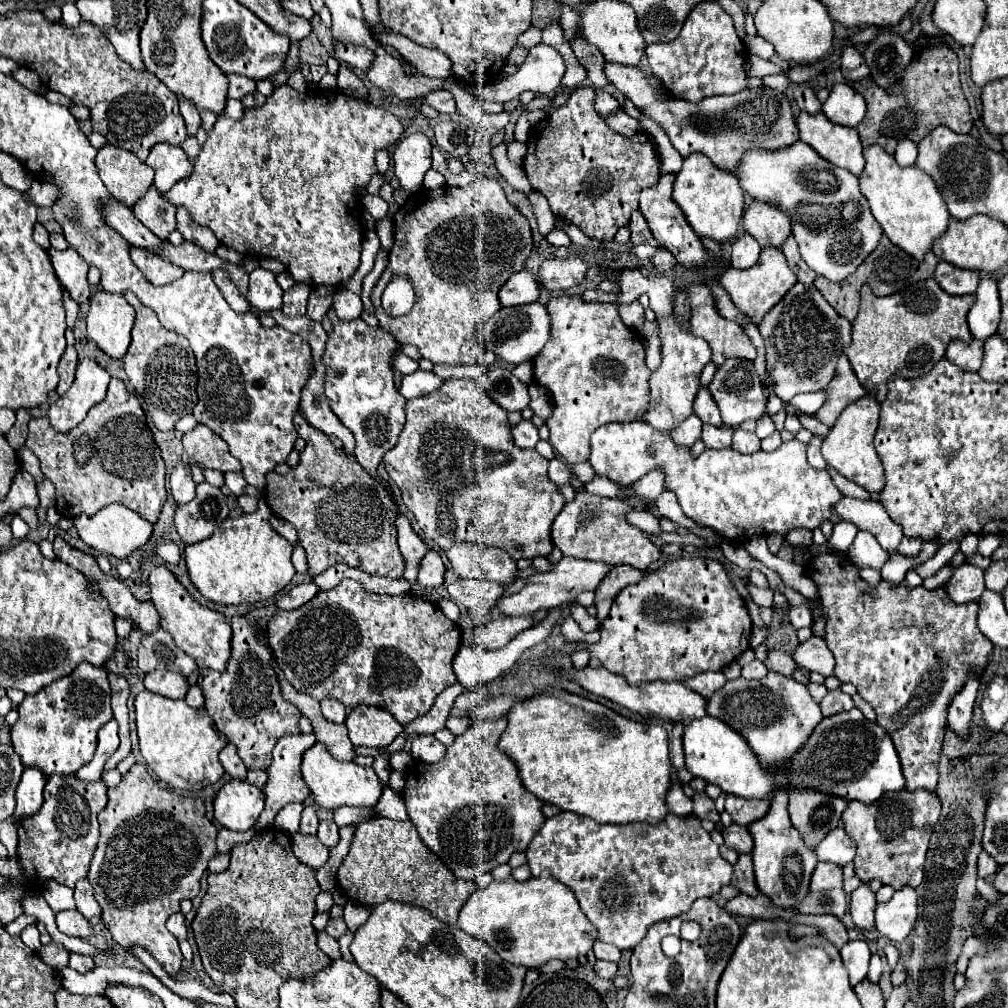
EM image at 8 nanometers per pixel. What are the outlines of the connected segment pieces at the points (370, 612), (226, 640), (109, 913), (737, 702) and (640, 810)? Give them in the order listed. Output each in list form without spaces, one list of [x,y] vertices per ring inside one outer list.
[[[344,580],[332,590],[320,590],[302,608],[276,612],[268,620],[266,632],[278,666],[298,692],[314,700],[336,698],[348,708],[360,704],[380,706],[392,712],[400,724],[424,716],[432,708],[436,696],[456,682],[452,660],[462,644],[462,632],[436,604],[416,594],[380,596],[364,590],[362,584],[354,580]]]
[[[158,566],[152,570],[148,578],[148,586],[152,592],[152,602],[160,614],[160,626],[168,630],[174,638],[174,642],[196,660],[198,668],[212,668],[218,672],[224,672],[228,660],[230,660],[230,642],[232,642],[232,628],[226,622],[226,618],[218,612],[212,612],[192,600],[188,596],[186,588],[174,578],[174,574],[166,566]]]
[[[134,764],[116,788],[108,790],[108,804],[98,814],[100,840],[90,862],[88,882],[94,888],[94,896],[102,906],[102,922],[108,928],[116,946],[130,950],[132,946],[146,948],[156,962],[168,972],[180,972],[182,956],[178,940],[168,932],[166,920],[180,910],[180,900],[196,898],[200,892],[200,878],[208,868],[208,860],[218,852],[216,826],[206,818],[206,808],[200,798],[180,796],[166,788],[160,788],[146,772],[144,764]]]
[[[768,672],[762,680],[728,680],[720,692],[708,698],[708,714],[744,736],[766,768],[784,766],[822,720],[820,706],[810,696],[808,686],[776,672]]]
[[[544,690],[508,712],[508,728],[500,738],[500,748],[516,760],[526,790],[562,810],[588,816],[602,824],[658,824],[670,814],[666,794],[672,786],[672,764],[668,760],[666,730],[658,724],[644,726],[616,714],[604,704],[562,690]]]

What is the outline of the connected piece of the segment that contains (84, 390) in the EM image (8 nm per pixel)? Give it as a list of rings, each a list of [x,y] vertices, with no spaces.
[[[80,360],[72,386],[50,406],[48,418],[52,428],[58,432],[68,432],[78,426],[78,422],[86,418],[88,410],[104,400],[108,382],[110,374],[94,360]]]

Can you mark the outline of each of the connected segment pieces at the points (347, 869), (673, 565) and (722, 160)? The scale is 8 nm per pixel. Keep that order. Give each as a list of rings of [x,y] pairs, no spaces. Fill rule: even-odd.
[[[374,816],[356,826],[350,852],[338,870],[338,888],[346,898],[366,906],[378,906],[384,900],[416,904],[434,918],[456,924],[458,912],[476,890],[472,880],[456,878],[420,840],[412,822],[398,822]]]
[[[680,558],[666,562],[658,570],[646,574],[640,582],[620,590],[614,598],[608,618],[600,624],[600,642],[588,644],[588,650],[604,664],[604,668],[626,676],[630,684],[640,684],[646,680],[682,682],[684,678],[690,678],[706,670],[724,670],[744,650],[748,650],[750,632],[752,620],[748,616],[748,608],[744,632],[744,602],[738,596],[730,578],[726,576],[724,566],[712,558]]]
[[[604,62],[604,72],[606,72],[606,78],[626,98],[630,98],[640,112],[644,112],[648,118],[652,118],[656,124],[660,124],[660,128],[670,138],[672,146],[684,158],[692,152],[700,152],[700,154],[708,156],[712,160],[712,164],[716,164],[720,170],[736,172],[744,152],[748,152],[748,150],[782,150],[782,148],[792,146],[798,140],[798,128],[796,128],[794,116],[792,116],[790,102],[782,92],[776,92],[772,88],[766,88],[766,86],[746,88],[746,90],[732,94],[732,96],[712,96],[712,98],[704,98],[700,102],[686,102],[686,100],[678,100],[678,98],[660,98],[640,68],[628,68],[622,64]]]

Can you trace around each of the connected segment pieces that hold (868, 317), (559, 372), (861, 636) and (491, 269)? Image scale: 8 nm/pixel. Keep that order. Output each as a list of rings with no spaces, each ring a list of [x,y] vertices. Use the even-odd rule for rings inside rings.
[[[928,278],[924,282],[918,282],[902,292],[890,294],[890,296],[874,296],[868,286],[862,288],[862,300],[858,308],[858,316],[852,322],[852,340],[850,346],[844,348],[844,354],[848,356],[858,380],[862,386],[870,384],[876,388],[876,400],[884,402],[886,398],[886,382],[892,374],[898,374],[902,378],[918,378],[932,370],[932,366],[944,358],[946,346],[952,340],[970,342],[972,334],[966,324],[966,314],[970,306],[974,304],[976,296],[952,296],[946,294],[940,284],[934,278]]]
[[[554,296],[546,304],[552,320],[552,336],[548,344],[540,350],[540,356],[532,360],[534,364],[534,382],[544,386],[552,394],[554,410],[546,420],[550,430],[550,444],[564,454],[566,462],[576,464],[584,462],[590,456],[590,436],[592,432],[606,422],[628,422],[638,420],[646,412],[650,402],[648,394],[648,376],[650,370],[644,362],[644,346],[640,336],[626,328],[618,314],[616,302],[584,302],[582,296]]]
[[[822,554],[808,568],[812,580],[818,584],[820,598],[824,604],[824,612],[828,616],[828,648],[836,658],[834,676],[840,682],[852,682],[858,688],[858,694],[872,704],[878,714],[878,724],[890,734],[896,752],[900,756],[902,772],[906,778],[906,790],[936,790],[938,784],[938,762],[942,752],[942,740],[946,730],[948,704],[952,696],[966,684],[968,672],[976,672],[982,676],[984,668],[992,658],[994,644],[980,636],[976,626],[978,620],[978,602],[956,604],[944,596],[944,588],[926,590],[924,586],[910,588],[906,582],[890,584],[882,580],[878,586],[870,588],[858,574],[858,568],[846,560],[846,568],[836,556],[836,568],[832,554]],[[932,626],[936,632],[936,640],[932,648],[924,646],[920,640],[920,632]]]
[[[480,178],[468,184],[466,188],[452,186],[442,186],[436,190],[420,188],[420,192],[410,196],[408,202],[394,214],[394,246],[388,256],[390,262],[370,294],[374,316],[378,318],[384,330],[396,336],[400,344],[416,346],[422,358],[430,360],[432,364],[474,364],[484,352],[476,336],[478,324],[488,320],[500,308],[498,290],[514,272],[524,268],[530,250],[532,250],[530,224],[518,212],[518,208],[506,200],[498,180]],[[398,274],[410,278],[416,300],[408,314],[388,316],[380,306],[380,296],[388,282]]]

